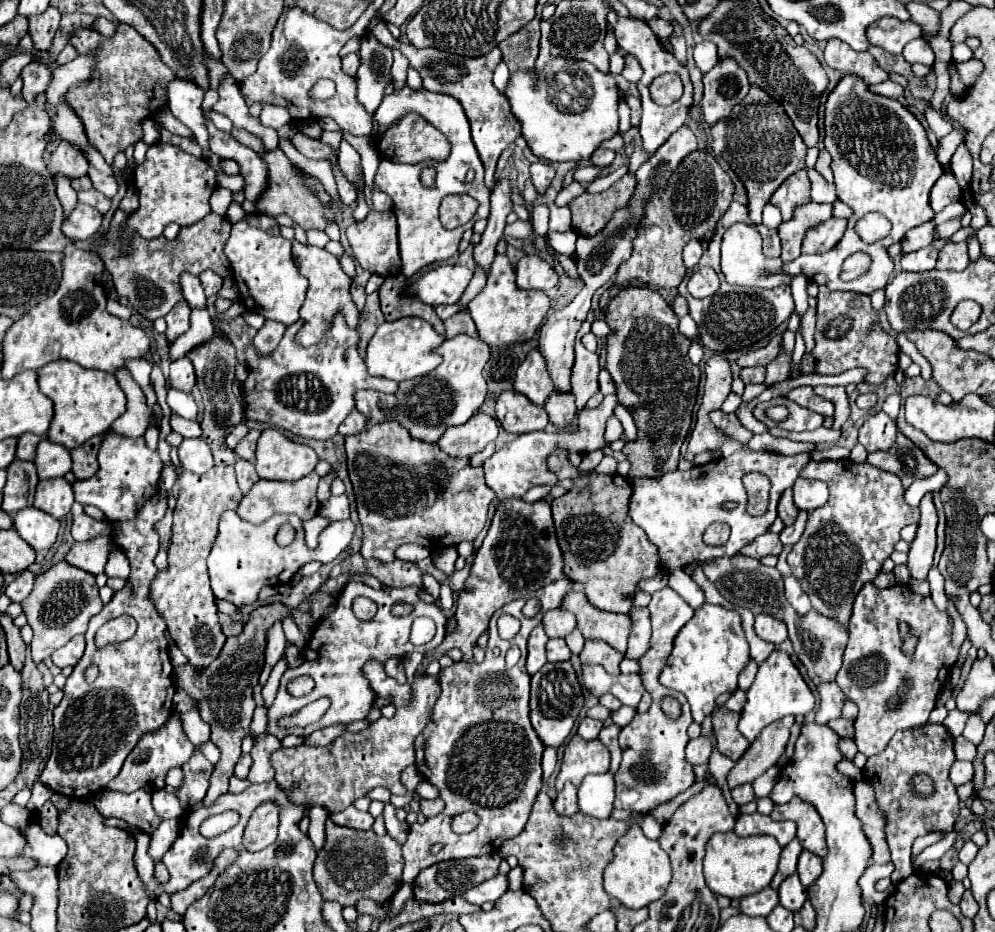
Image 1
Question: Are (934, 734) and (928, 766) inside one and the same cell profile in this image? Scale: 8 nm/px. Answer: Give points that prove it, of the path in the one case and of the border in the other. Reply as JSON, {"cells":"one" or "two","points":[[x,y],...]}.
{"cells":"one","points":[[937,764]]}

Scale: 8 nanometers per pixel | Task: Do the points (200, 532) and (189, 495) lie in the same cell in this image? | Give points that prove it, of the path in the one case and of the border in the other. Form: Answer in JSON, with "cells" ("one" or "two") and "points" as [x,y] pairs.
{"cells":"one","points":[[193,514]]}

